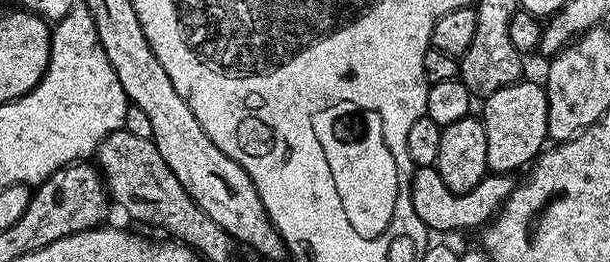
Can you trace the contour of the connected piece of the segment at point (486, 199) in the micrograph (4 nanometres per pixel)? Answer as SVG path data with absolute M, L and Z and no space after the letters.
M417 166L411 171L412 182L407 183L408 202L414 204L418 220L426 224L429 231L436 230L473 230L479 231L488 225L496 213L504 207L504 201L512 195L513 179L506 174L489 173L470 192L455 194L442 184L442 176L435 166Z

